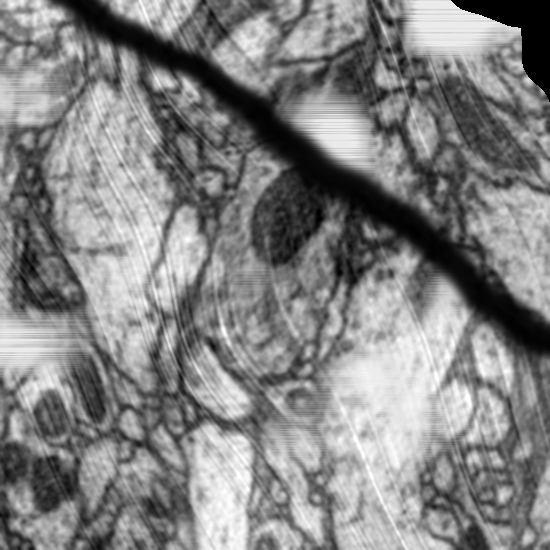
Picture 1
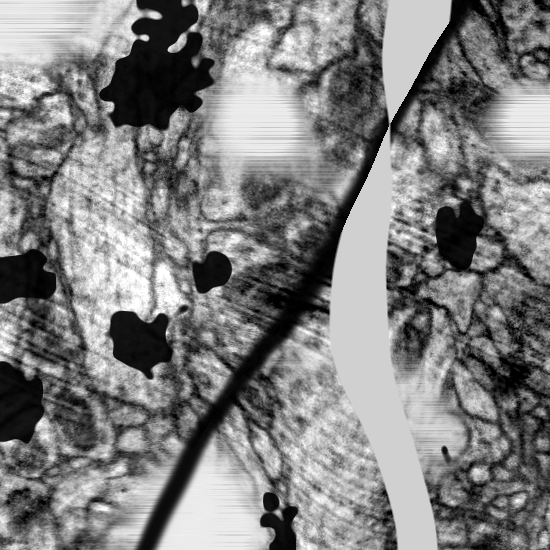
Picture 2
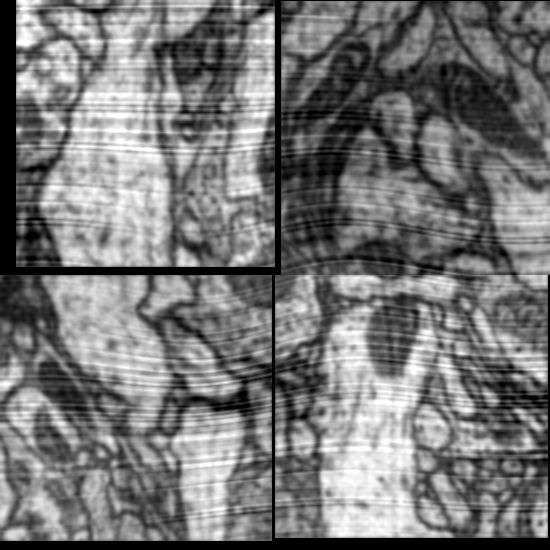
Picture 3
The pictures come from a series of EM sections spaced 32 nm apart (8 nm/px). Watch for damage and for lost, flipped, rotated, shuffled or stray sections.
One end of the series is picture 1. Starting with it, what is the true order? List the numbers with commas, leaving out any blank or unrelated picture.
1, 2, 3

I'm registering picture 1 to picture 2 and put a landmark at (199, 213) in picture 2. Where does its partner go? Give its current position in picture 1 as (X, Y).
(236, 138)

